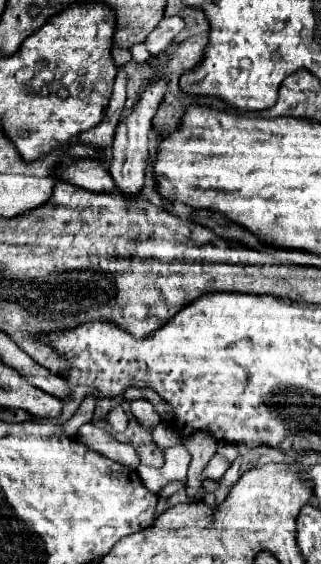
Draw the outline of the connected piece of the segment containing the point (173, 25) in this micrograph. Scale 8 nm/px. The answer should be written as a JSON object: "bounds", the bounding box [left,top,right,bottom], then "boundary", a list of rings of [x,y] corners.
{"bounds":[146,17,184,55],"boundary":[[[164,17],[156,29],[146,37],[146,47],[152,55],[158,55],[160,51],[164,51],[172,41],[174,37],[184,29],[184,21],[180,17]]]}

